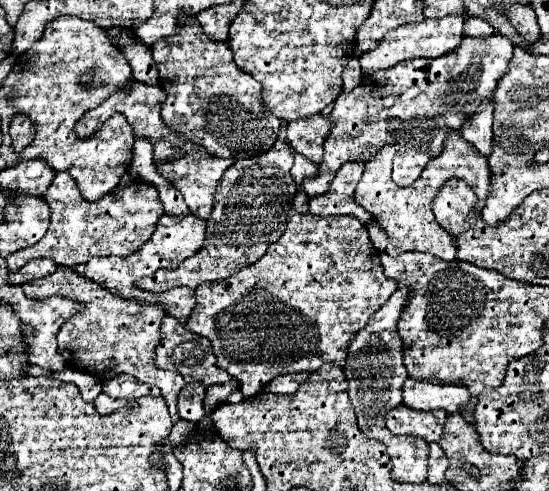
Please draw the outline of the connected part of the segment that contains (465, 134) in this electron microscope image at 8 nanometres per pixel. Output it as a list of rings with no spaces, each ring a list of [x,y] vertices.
[[[482,102],[478,106],[478,112],[468,120],[470,124],[464,124],[460,130],[460,136],[480,152],[480,156],[490,156],[492,154],[492,114],[494,114],[494,104],[492,102]]]

